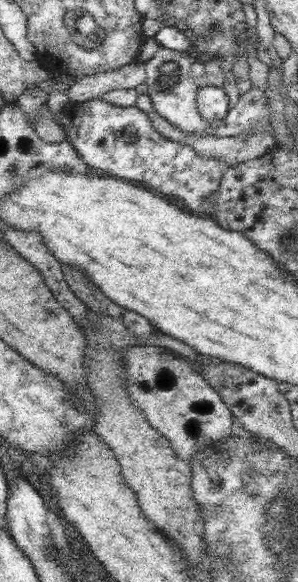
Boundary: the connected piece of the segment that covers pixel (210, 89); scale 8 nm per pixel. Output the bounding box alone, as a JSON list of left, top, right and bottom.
[197,86,229,125]

